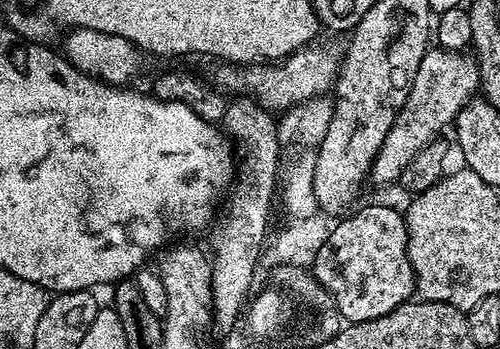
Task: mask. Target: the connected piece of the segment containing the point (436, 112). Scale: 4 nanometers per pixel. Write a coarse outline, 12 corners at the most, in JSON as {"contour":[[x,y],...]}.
{"contour":[[427,49],[370,168],[397,183],[477,93],[469,55]]}

